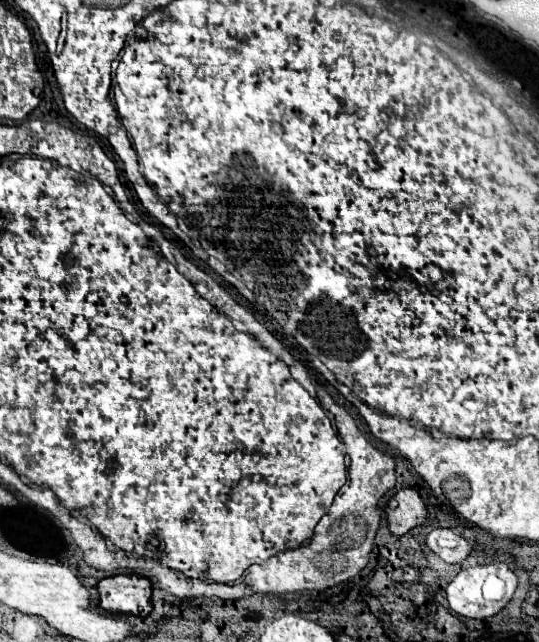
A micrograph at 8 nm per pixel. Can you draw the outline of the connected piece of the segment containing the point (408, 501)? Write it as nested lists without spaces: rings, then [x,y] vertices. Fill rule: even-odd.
[[[403,488],[395,494],[395,500],[399,506],[395,510],[385,510],[387,512],[387,522],[389,522],[389,532],[395,536],[407,534],[411,528],[419,526],[427,518],[427,508],[419,494],[413,488]]]

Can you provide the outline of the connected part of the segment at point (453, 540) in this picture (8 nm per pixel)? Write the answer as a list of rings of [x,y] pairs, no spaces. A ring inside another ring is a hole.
[[[435,528],[433,532],[429,532],[425,536],[425,544],[445,562],[449,564],[457,564],[463,562],[469,552],[471,546],[467,544],[467,540],[463,536],[457,536],[453,530],[449,528]]]

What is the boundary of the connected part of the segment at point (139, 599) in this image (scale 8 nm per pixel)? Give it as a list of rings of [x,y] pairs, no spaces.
[[[137,574],[107,576],[97,584],[99,606],[107,612],[149,616],[151,612],[151,582]]]

